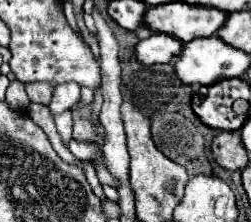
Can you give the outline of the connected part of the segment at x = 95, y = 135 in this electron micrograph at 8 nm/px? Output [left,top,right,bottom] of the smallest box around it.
[69,103,105,151]

